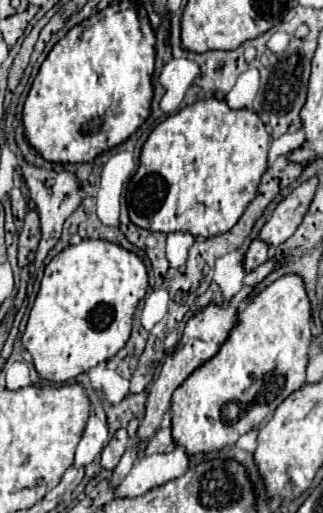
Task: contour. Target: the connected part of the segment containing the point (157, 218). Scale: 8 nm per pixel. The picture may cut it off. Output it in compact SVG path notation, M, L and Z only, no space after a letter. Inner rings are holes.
M220 97L200 99L186 105L178 113L166 117L142 145L140 165L130 179L126 193L130 221L148 231L188 231L194 237L214 237L230 231L258 191L260 179L268 167L268 149L270 135L256 111L230 109Z

